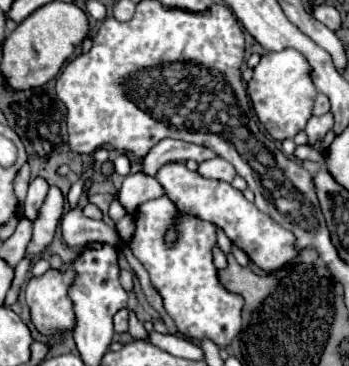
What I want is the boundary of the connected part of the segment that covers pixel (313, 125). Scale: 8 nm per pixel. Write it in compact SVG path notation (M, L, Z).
M331 113L321 115L321 117L311 117L307 121L307 127L305 127L305 133L309 139L307 143L313 145L313 143L321 141L327 135L327 131L331 131L331 127L333 127L333 115Z

